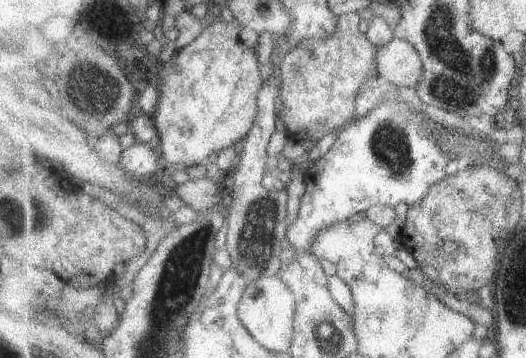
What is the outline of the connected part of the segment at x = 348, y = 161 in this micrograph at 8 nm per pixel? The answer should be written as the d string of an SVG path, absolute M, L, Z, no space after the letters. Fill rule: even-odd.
M383 101L368 111L361 111L360 117L355 118L352 123L349 123L345 126L345 128L343 128L343 130L340 131L331 148L319 160L311 163L303 175L308 189L305 196L302 198L302 203L299 207L297 218L288 226L289 247L295 252L309 252L314 245L315 238L319 236L320 231L326 229L327 227L333 226L335 223L347 221L347 219L351 218L353 214L359 214L359 212L365 213L369 210L369 208L371 208L371 206L375 206L375 204L390 207L395 210L396 206L403 204L403 202L407 202L409 206L414 205L415 202L419 202L419 200L421 200L421 198L429 192L429 188L431 188L433 184L437 184L437 182L442 181L443 178L447 176L445 168L447 168L447 164L451 162L450 156L439 148L438 144L440 140L436 139L432 135L434 132L434 127L439 126L439 123L431 120L424 112L417 110L410 104L402 103L401 101Z

